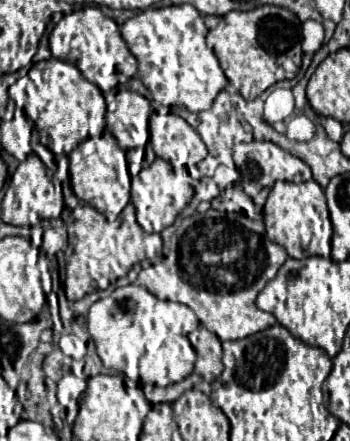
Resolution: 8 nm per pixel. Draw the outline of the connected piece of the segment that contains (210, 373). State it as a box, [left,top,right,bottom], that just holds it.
[194,325,224,383]

